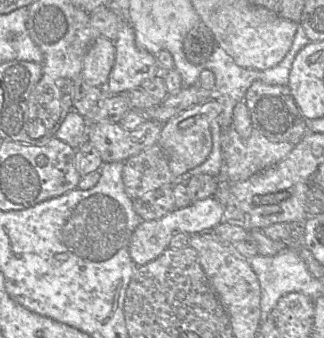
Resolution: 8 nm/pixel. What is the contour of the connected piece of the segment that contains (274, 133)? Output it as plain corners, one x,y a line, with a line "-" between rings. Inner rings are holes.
256,80
248,88
244,102
250,113
252,127
272,142
289,142
295,146
307,133
306,119
287,85
271,85

